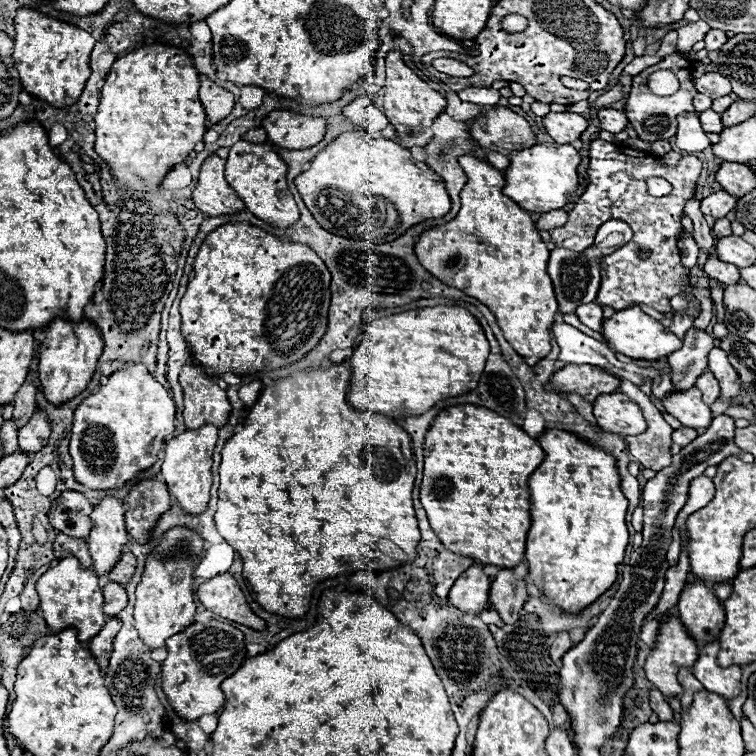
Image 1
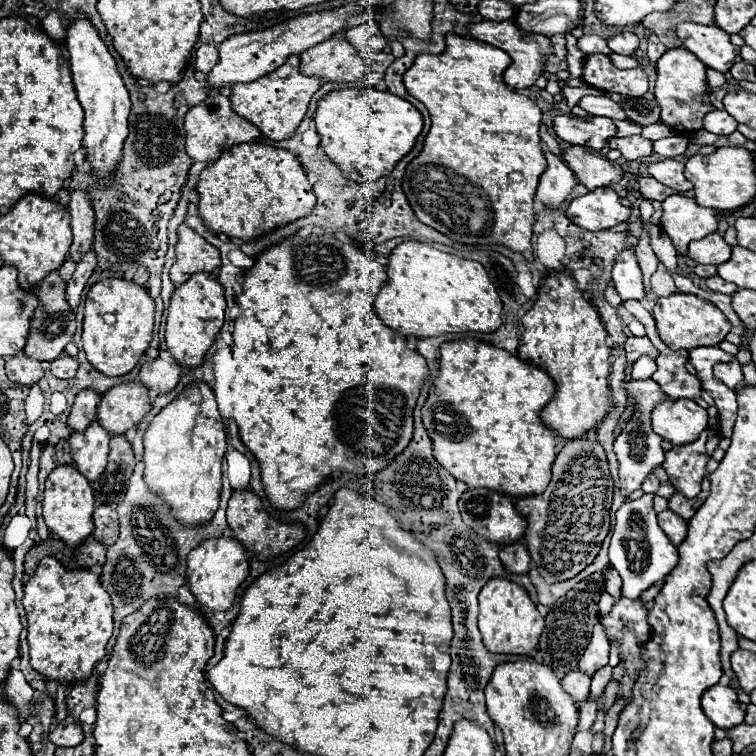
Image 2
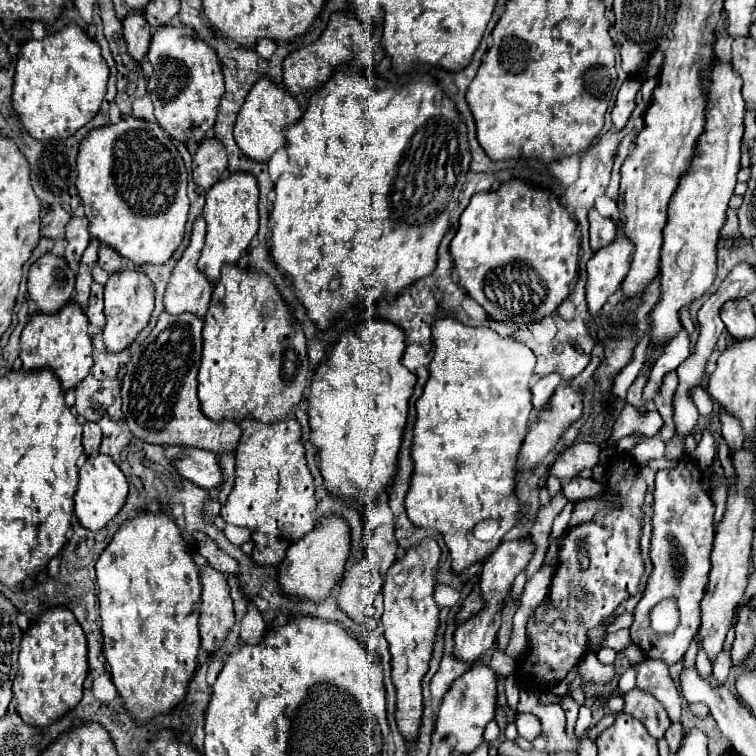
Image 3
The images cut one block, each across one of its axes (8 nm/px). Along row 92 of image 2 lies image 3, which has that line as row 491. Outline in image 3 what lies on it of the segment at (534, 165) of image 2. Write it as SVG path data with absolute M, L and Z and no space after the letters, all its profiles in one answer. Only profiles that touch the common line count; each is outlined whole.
M452 318L434 324L432 342L434 360L430 364L430 378L424 386L424 394L416 402L418 420L412 444L414 476L406 496L406 512L414 526L432 528L442 534L450 550L452 574L460 574L464 568L490 556L504 534L518 524L520 502L516 496L516 460L532 412L528 382L536 358L528 346L514 338L502 338L490 328L464 326Z

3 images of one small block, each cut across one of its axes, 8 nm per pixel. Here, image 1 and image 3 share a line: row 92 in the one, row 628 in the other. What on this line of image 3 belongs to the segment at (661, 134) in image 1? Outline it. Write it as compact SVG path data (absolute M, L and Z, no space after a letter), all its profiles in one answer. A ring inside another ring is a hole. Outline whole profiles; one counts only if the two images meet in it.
M682 458L678 468L658 470L656 474L650 540L652 574L646 580L642 600L634 610L634 622L630 626L632 644L636 644L646 658L662 660L668 666L684 658L692 636L698 630L700 602L708 584L710 552L714 540L714 502L702 488L702 476L690 476L688 470L688 460ZM664 598L674 598L680 612L680 622L672 634L658 634L650 626L650 610Z

